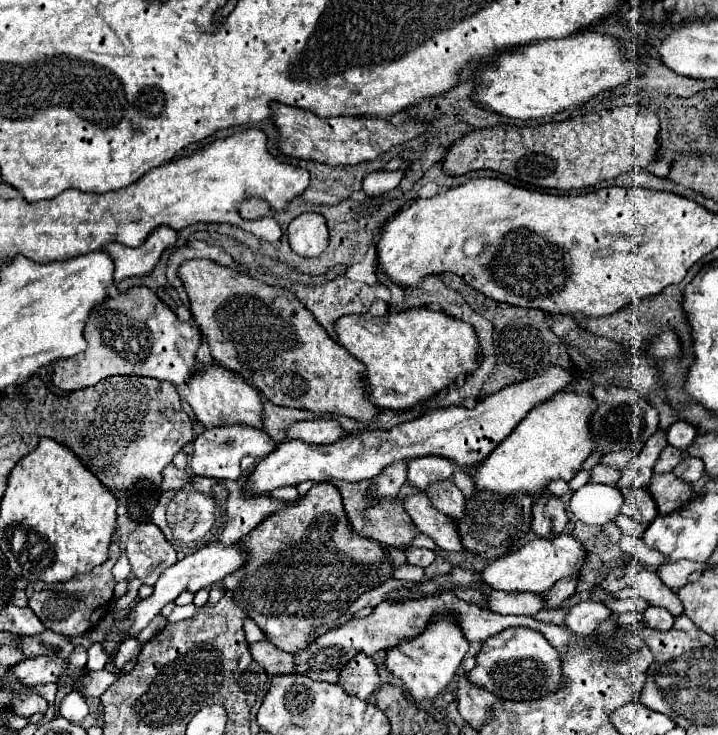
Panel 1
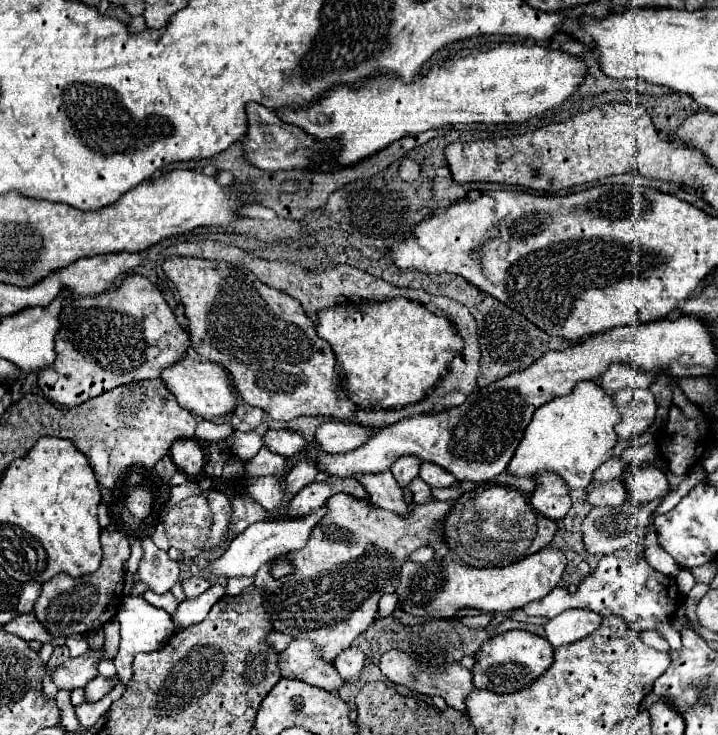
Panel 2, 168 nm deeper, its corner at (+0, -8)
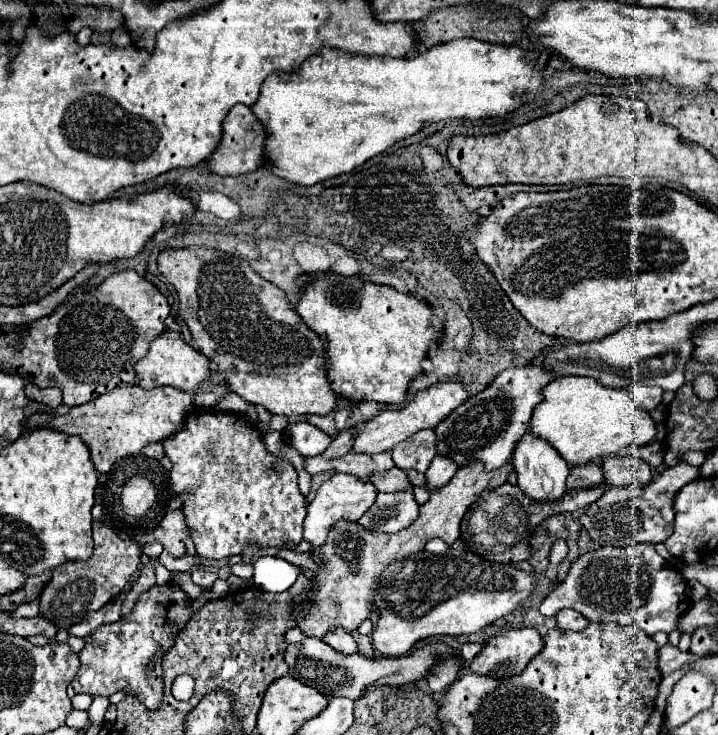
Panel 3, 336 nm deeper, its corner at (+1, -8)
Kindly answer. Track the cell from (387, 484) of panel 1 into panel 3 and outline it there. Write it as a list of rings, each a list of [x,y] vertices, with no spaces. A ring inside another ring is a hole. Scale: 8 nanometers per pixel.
[[[423,429],[393,447],[393,461],[399,469],[415,469],[425,473],[435,457],[435,431]]]

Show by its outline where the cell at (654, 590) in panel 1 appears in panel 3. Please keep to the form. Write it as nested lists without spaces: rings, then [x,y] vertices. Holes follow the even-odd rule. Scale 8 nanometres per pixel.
[[[643,543],[643,545],[629,545],[629,547],[601,547],[597,551],[589,551],[581,555],[571,565],[567,579],[559,583],[543,599],[539,611],[545,617],[553,617],[565,607],[583,613],[589,621],[601,621],[601,623],[615,621],[619,625],[635,625],[643,629],[647,635],[653,635],[657,631],[671,633],[681,613],[685,613],[691,607],[691,599],[687,597],[687,583],[683,575],[675,567],[671,567],[663,557],[659,557],[651,543]]]

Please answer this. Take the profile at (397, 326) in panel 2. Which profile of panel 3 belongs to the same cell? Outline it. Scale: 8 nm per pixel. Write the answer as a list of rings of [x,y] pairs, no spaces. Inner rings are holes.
[[[333,271],[317,273],[315,279],[305,289],[297,305],[297,313],[323,341],[327,341],[327,375],[331,387],[337,395],[343,395],[349,401],[377,401],[377,403],[403,403],[411,381],[421,375],[421,361],[427,359],[427,353],[433,343],[439,343],[443,337],[441,323],[435,311],[419,301],[413,295],[399,293],[389,285],[379,285],[365,281],[357,275],[345,277]]]

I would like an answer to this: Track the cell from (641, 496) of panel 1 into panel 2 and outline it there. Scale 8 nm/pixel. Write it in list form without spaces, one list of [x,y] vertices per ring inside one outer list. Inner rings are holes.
[[[612,479],[612,481],[604,481],[604,483],[590,483],[588,489],[586,489],[584,499],[590,505],[620,507],[628,499],[628,493],[622,487],[620,479]]]

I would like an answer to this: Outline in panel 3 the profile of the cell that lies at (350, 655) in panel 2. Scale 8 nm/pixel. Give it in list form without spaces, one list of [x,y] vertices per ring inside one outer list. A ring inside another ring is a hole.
[[[335,629],[335,631],[327,633],[327,637],[323,637],[323,641],[325,641],[327,645],[331,645],[331,647],[333,647],[335,651],[339,651],[339,653],[345,653],[345,655],[357,653],[357,643],[355,643],[355,639],[353,639],[349,633],[345,633],[343,629]]]

